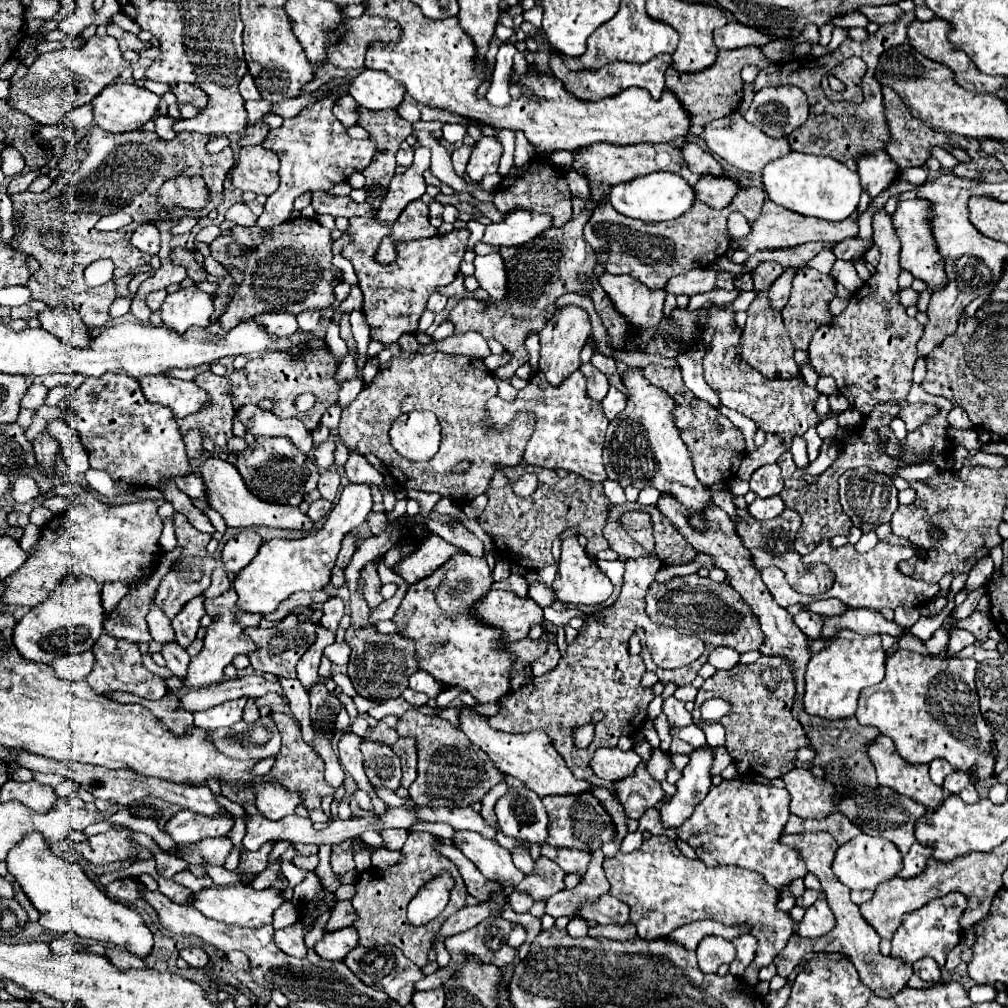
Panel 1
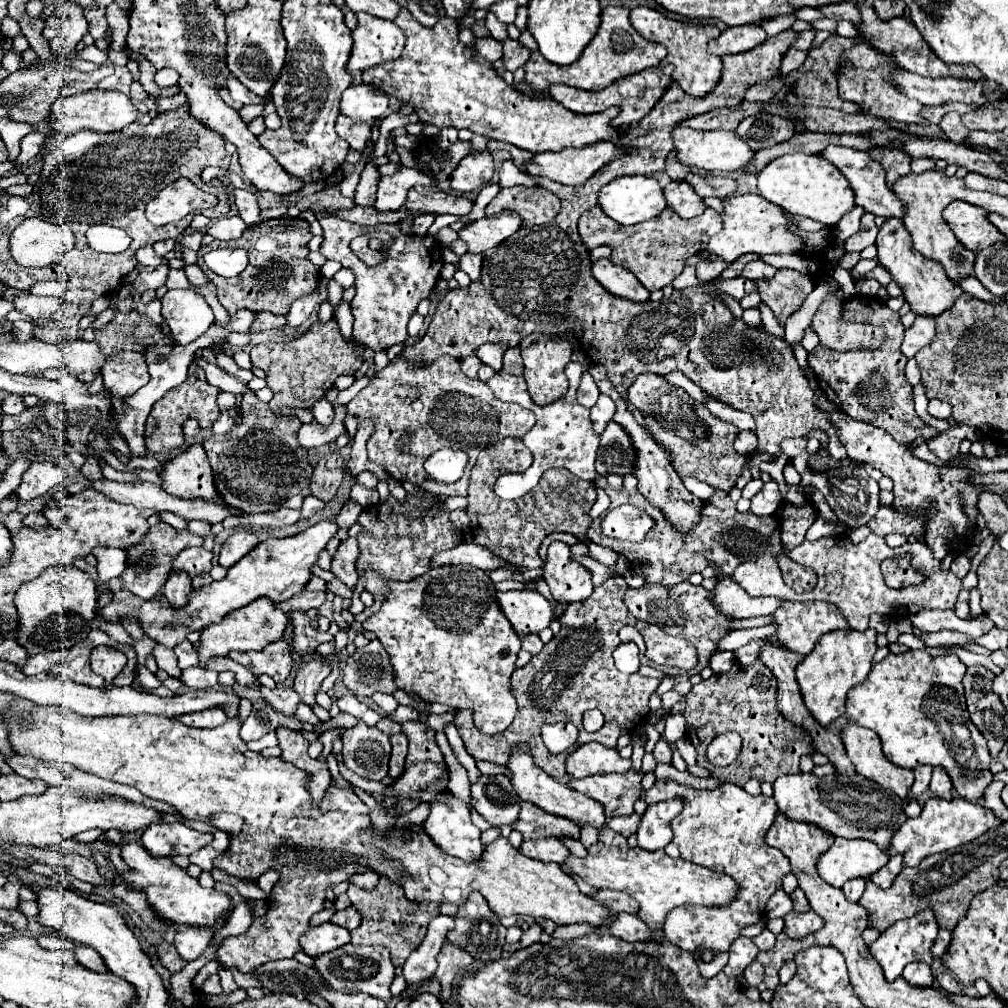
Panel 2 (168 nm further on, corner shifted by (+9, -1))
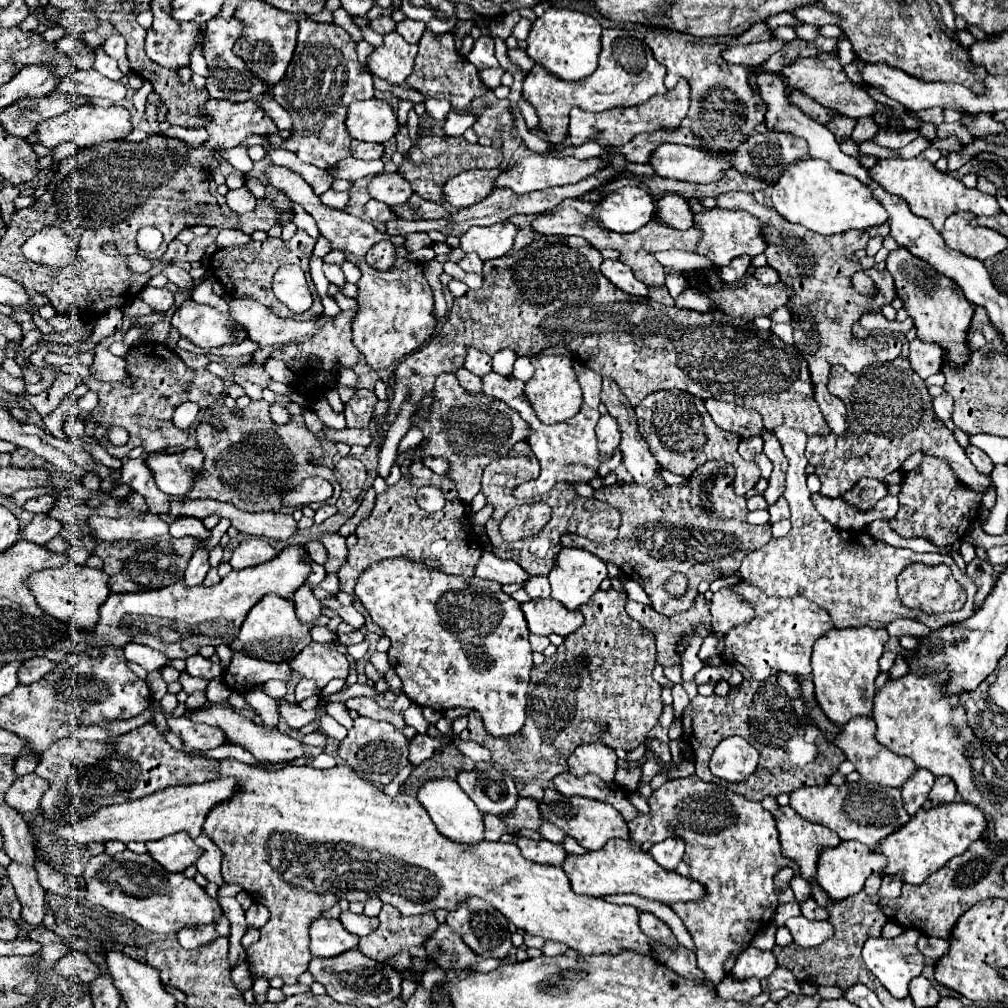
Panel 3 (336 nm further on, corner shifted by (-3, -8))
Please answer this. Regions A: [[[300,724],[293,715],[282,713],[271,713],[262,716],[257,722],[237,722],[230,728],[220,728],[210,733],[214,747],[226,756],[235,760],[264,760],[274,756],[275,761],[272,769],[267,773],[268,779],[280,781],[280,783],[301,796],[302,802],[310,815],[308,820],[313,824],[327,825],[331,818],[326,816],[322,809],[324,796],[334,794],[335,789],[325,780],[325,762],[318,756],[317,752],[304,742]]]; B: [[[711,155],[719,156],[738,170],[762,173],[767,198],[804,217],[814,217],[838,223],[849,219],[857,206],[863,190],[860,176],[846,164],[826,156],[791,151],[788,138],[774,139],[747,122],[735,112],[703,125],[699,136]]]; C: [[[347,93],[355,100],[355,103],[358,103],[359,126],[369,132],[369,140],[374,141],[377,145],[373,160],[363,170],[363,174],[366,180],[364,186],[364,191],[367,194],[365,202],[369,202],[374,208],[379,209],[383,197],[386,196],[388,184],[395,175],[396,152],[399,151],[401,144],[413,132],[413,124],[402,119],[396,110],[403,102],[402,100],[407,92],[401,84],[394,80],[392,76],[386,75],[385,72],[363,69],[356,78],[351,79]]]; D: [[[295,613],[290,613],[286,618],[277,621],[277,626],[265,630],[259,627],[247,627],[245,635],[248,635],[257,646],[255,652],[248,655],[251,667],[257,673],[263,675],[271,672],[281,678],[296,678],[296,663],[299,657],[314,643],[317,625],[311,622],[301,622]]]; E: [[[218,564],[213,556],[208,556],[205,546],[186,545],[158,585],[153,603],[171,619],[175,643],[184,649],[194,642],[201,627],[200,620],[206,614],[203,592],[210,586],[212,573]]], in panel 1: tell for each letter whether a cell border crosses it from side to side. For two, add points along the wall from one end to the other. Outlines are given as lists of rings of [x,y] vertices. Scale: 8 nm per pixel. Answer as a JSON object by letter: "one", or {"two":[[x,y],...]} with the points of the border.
{"A":{"two":[[271,714],[270,716],[280,735],[280,747],[276,755]]},"B":{"two":[[790,151],[772,159],[761,171]]},"C":{"two":[[359,107],[365,107],[368,110],[395,109]]},"D":"one","E":{"two":[[202,595],[196,595],[189,599],[173,616],[173,619]]}}

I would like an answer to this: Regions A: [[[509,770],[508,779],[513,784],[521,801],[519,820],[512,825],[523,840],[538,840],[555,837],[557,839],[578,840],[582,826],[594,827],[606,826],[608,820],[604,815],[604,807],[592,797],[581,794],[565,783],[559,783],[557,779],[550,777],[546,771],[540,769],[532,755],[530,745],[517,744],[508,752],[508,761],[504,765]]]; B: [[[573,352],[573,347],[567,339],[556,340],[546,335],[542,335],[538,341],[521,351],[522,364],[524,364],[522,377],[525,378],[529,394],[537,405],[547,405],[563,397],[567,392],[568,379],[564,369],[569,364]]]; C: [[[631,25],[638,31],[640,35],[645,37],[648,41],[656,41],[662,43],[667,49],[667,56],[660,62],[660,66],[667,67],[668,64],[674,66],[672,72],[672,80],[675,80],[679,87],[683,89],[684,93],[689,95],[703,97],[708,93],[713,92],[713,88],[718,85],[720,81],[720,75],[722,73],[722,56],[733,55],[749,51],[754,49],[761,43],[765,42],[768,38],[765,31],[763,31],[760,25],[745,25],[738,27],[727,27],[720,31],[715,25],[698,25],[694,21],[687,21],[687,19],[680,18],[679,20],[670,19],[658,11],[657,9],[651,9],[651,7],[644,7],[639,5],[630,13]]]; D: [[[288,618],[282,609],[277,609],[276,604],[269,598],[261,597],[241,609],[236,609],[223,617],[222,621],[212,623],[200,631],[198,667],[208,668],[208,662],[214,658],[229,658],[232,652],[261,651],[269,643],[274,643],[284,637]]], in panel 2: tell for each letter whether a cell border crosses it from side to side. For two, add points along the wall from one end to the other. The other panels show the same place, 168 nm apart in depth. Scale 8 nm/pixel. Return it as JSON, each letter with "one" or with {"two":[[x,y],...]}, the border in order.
{"A":{"two":[[521,801],[533,802],[547,812],[564,816],[581,826]]},"B":"one","C":{"two":[[721,31],[706,45],[710,52],[721,57]]},"D":"one"}

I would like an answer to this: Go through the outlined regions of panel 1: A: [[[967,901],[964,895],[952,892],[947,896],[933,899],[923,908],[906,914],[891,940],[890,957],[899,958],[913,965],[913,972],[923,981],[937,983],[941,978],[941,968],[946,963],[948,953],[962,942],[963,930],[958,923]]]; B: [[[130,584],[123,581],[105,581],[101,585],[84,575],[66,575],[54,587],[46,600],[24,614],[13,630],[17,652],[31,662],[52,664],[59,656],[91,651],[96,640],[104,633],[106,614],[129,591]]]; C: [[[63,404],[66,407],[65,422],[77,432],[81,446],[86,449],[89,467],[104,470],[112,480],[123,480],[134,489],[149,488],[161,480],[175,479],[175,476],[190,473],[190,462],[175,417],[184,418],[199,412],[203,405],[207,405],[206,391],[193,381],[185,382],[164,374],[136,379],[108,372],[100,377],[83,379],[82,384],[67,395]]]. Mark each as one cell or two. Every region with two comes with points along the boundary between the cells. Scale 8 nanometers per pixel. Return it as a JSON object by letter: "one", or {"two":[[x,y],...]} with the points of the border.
{"A":{"two":[[913,965],[921,957],[928,956],[939,967]]},"B":{"two":[[101,585],[101,605],[106,613]]},"C":{"two":[[137,379],[141,394],[146,399],[167,407],[175,416]]}}

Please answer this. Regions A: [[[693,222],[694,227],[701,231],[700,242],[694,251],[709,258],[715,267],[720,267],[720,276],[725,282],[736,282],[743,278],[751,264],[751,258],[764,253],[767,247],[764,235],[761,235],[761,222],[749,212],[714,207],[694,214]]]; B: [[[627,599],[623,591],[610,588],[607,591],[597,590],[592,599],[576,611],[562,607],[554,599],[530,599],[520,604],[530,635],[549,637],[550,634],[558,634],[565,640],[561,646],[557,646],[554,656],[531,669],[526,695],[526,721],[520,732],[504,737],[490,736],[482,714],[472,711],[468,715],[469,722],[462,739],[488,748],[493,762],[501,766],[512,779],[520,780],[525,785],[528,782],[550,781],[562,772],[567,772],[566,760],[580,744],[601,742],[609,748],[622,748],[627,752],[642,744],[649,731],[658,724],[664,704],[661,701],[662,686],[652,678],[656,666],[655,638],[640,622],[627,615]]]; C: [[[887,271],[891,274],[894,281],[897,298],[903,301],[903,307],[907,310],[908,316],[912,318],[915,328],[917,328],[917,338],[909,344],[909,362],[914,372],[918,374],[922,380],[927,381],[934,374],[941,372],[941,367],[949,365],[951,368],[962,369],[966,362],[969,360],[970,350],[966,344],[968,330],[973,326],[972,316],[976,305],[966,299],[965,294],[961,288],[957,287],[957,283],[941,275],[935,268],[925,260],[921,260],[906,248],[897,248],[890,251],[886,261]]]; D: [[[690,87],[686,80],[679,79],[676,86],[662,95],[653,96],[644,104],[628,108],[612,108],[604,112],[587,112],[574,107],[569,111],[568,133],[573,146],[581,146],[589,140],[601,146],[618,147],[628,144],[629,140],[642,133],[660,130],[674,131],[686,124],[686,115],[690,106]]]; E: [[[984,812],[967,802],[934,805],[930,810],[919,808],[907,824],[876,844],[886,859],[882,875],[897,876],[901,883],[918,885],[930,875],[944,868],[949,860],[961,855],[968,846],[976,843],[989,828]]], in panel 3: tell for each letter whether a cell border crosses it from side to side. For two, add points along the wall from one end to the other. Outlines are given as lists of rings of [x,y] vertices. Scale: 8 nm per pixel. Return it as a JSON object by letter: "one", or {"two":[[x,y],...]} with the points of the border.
{"A":{"two":[[751,257],[748,254],[741,254],[720,267]]},"B":{"two":[[580,609],[583,616],[582,625],[564,638]]},"C":{"two":[[918,339],[935,343],[943,351],[942,362],[944,364]]},"D":"one","E":"one"}

